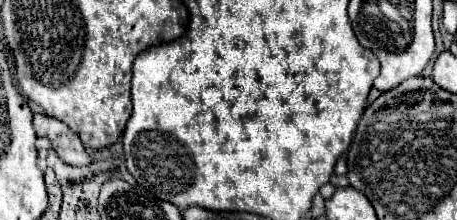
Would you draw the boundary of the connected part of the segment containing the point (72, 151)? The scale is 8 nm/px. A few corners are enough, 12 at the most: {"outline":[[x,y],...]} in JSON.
{"outline":[[35,115],[37,135],[49,137],[69,165],[89,165],[81,139],[61,121]]}

